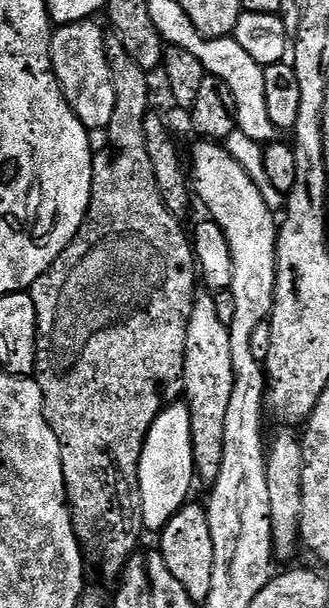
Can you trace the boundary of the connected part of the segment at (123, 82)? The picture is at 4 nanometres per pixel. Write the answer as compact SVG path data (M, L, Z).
M116 33L106 34L105 48L107 61L111 65L113 84L115 85L115 113L111 113L108 129L111 143L103 152L93 157L93 188L89 211L85 214L83 225L77 231L73 241L65 246L65 251L57 258L48 271L44 271L31 288L31 294L37 306L37 369L35 378L43 393L45 416L61 443L61 460L63 461L63 477L65 491L69 494L69 510L73 512L73 528L78 540L86 548L97 550L97 559L101 562L101 571L112 581L120 580L121 571L129 559L134 558L137 542L143 536L143 513L141 512L141 490L139 489L139 465L141 454L145 448L145 438L151 425L159 417L166 406L178 398L183 391L185 377L185 350L187 349L187 327L191 321L193 301L199 291L199 272L193 253L193 245L187 231L184 231L182 220L165 208L163 197L159 193L159 185L155 179L155 169L151 165L151 157L147 153L147 137L145 136L145 119L151 114L150 91L145 70L123 49L123 41Z

